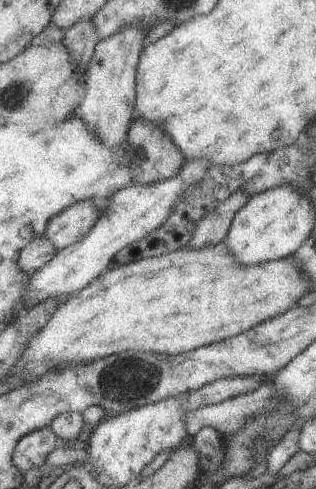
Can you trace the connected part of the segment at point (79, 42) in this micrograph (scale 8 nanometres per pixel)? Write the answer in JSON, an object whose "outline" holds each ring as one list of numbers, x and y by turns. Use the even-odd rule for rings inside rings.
{"outline":[[92,18,81,19,72,24,66,31,61,42,67,47,74,63,78,66,76,73,85,70,94,46,101,40,96,33]]}

